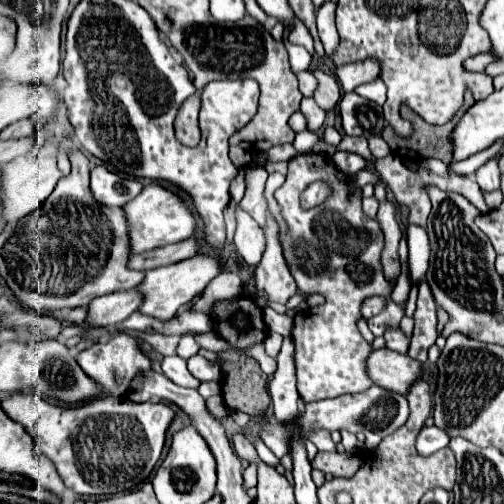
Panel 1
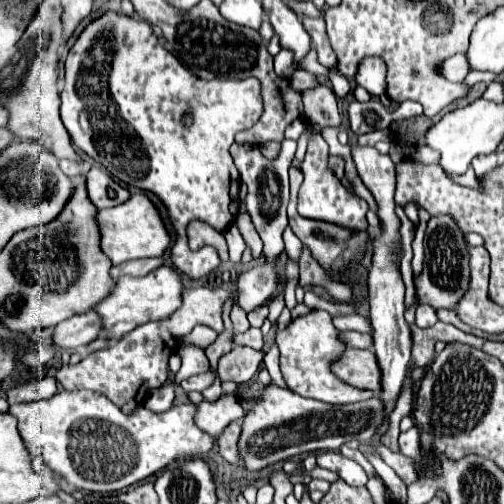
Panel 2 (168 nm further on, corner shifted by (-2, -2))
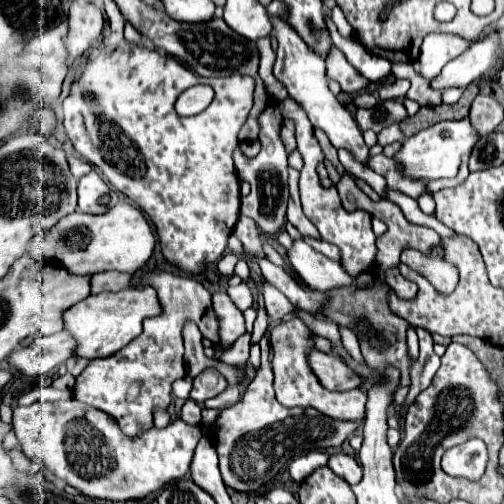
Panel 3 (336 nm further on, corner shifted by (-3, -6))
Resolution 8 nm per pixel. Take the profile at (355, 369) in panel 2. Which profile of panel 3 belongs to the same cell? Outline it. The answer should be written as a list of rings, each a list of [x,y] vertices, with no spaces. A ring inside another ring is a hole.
[[[313,350],[309,354],[309,366],[313,372],[317,372],[319,382],[327,390],[353,390],[363,384],[363,378],[349,366],[345,366],[345,360],[335,354],[325,354],[319,350]]]

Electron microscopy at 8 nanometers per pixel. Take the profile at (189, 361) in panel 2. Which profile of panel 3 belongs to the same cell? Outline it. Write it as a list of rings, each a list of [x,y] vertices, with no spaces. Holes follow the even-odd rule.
[[[187,322],[183,330],[183,338],[185,338],[185,368],[187,374],[195,378],[199,372],[213,366],[213,360],[203,354],[203,344],[201,344],[203,336],[193,322]]]

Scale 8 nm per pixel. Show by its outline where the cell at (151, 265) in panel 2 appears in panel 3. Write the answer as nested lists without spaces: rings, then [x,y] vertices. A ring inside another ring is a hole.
[[[101,272],[101,274],[93,274],[93,282],[91,282],[91,292],[103,292],[103,290],[123,290],[127,286],[131,286],[133,282],[133,274],[125,274],[125,272]]]

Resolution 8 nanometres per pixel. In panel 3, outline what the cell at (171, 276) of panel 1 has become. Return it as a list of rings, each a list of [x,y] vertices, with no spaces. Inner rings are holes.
[[[151,286],[145,288],[125,288],[119,292],[101,292],[91,294],[85,300],[77,302],[73,308],[65,312],[65,330],[69,330],[77,338],[77,356],[85,356],[89,360],[107,358],[127,346],[133,338],[143,332],[143,320],[159,316],[161,304],[157,292]]]

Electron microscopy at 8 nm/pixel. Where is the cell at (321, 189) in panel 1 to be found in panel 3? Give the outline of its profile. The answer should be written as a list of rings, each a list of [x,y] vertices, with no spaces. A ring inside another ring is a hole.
[[[287,98],[281,102],[281,114],[283,114],[283,118],[295,122],[297,148],[305,160],[305,166],[301,170],[301,180],[299,180],[301,204],[303,204],[305,216],[315,224],[315,228],[321,232],[321,238],[325,242],[339,246],[341,264],[345,266],[345,272],[357,276],[357,274],[365,272],[367,268],[373,268],[373,264],[375,264],[375,234],[371,230],[371,214],[365,210],[347,212],[341,206],[337,188],[323,188],[321,186],[321,180],[317,176],[317,164],[325,160],[325,154],[323,154],[323,150],[321,150],[321,146],[313,134],[313,126],[311,126],[309,118],[305,116],[305,110],[301,106],[297,106],[297,102],[293,98]]]

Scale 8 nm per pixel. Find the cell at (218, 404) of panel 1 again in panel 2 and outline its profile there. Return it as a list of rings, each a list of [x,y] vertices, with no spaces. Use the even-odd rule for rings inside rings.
[[[62,390],[50,400],[12,404],[8,412],[18,418],[18,432],[24,446],[32,454],[42,456],[76,490],[116,492],[174,462],[198,458],[214,444],[208,434],[196,428],[194,404],[172,406],[164,414],[140,408],[132,416],[126,416],[98,392]]]

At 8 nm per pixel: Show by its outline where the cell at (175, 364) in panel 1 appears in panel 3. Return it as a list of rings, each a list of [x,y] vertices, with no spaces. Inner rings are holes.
[[[207,368],[199,376],[195,376],[193,390],[191,390],[191,400],[203,404],[207,398],[213,398],[213,396],[221,394],[225,388],[227,388],[225,376],[215,368]]]

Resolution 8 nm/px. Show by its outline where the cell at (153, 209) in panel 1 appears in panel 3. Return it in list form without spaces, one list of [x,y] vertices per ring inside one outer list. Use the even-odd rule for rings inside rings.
[[[123,200],[113,210],[99,216],[77,210],[65,216],[51,232],[39,232],[29,242],[29,252],[37,260],[41,260],[41,254],[49,260],[55,258],[69,272],[75,274],[97,274],[107,270],[137,272],[149,262],[153,250],[155,250],[155,236],[151,224],[137,206]]]

